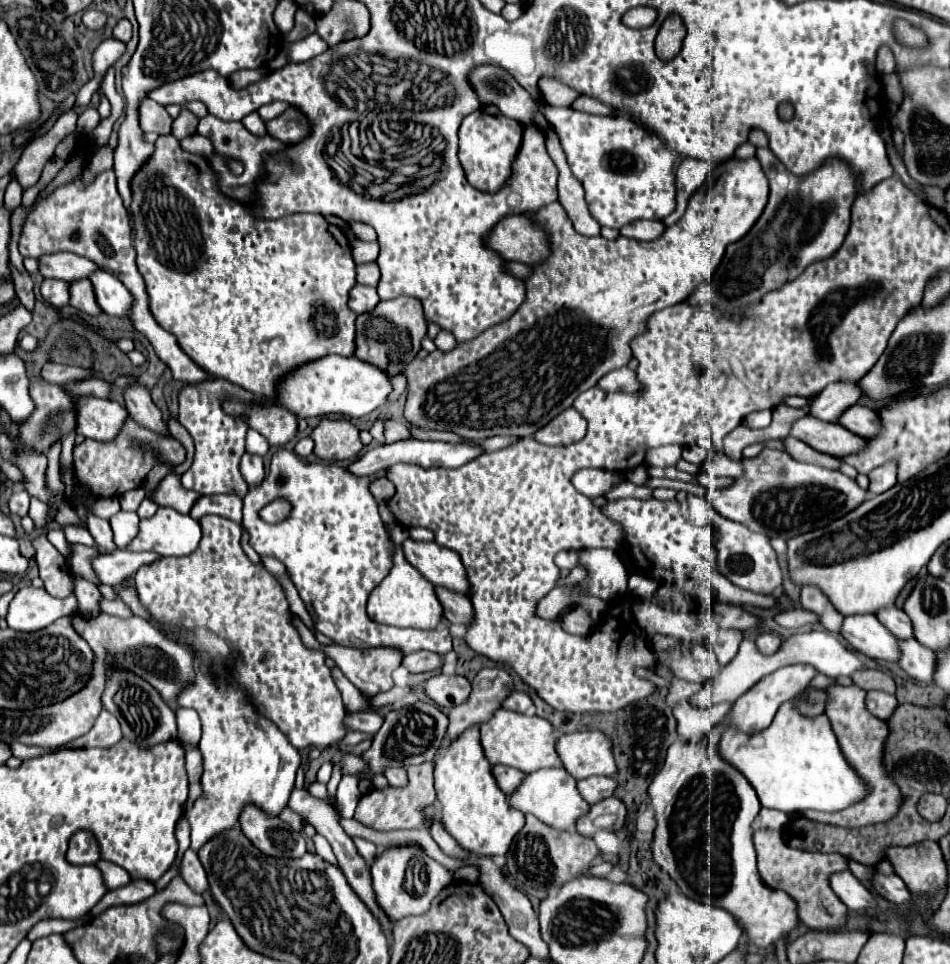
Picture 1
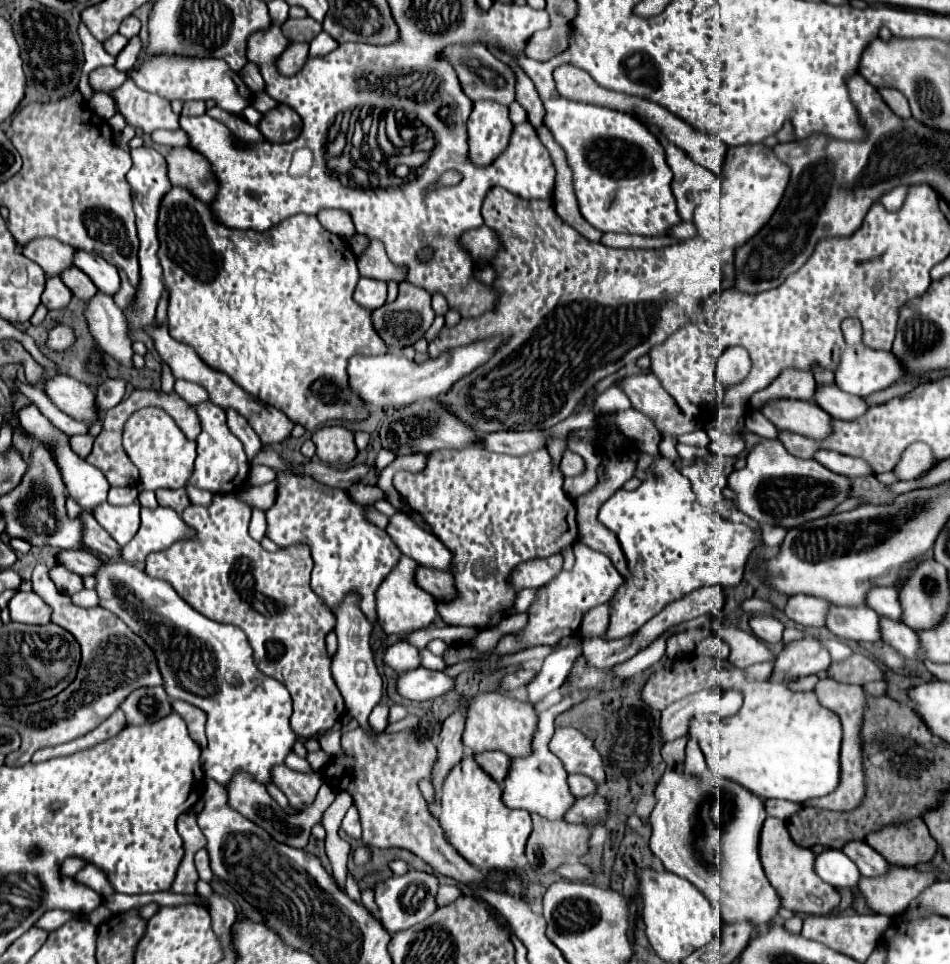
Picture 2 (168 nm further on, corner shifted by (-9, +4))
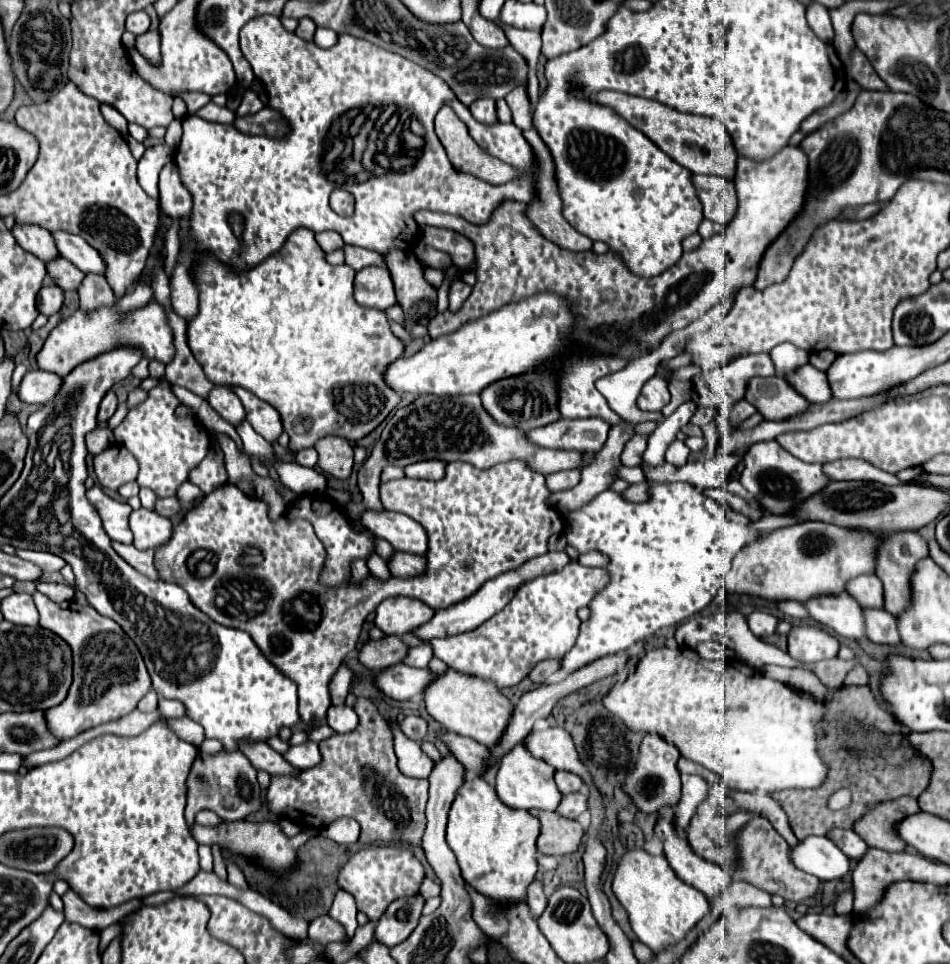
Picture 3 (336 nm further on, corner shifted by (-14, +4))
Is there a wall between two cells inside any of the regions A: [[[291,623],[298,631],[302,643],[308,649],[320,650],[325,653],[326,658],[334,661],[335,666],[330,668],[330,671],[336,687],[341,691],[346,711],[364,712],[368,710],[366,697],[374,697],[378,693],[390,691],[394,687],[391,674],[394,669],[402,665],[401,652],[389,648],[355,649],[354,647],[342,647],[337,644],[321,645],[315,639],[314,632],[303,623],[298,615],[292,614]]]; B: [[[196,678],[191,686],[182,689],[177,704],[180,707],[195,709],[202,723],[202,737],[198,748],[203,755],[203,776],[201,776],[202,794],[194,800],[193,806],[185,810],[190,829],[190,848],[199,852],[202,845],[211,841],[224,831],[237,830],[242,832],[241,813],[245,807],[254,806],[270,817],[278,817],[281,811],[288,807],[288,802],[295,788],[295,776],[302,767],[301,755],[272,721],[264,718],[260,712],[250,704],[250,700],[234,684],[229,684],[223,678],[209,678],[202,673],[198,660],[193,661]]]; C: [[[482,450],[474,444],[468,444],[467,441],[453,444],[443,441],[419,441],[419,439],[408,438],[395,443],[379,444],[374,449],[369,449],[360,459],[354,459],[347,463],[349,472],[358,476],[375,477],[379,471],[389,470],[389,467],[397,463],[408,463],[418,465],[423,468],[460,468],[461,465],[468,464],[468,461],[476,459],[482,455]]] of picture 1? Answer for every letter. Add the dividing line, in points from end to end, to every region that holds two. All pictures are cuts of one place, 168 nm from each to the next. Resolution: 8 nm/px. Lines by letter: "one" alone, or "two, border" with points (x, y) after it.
A: two, border (335, 666), (350, 682), (366, 696)
B: one
C: one

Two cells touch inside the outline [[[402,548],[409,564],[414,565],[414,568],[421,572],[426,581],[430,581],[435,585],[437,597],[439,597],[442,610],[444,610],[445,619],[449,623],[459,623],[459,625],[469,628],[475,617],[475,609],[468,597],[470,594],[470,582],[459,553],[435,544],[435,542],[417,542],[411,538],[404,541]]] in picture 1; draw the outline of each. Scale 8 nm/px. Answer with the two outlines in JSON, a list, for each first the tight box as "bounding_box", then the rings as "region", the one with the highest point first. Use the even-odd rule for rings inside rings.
[{"bounding_box":[402,538,470,594],"region":[[[408,538],[402,544],[406,560],[435,587],[470,594],[470,582],[459,553],[435,542],[417,542]]]},{"bounding_box":[436,587,475,628],"region":[[[436,587],[436,592],[444,610],[445,619],[449,623],[459,623],[469,628],[475,617],[475,609],[469,597],[444,587]]]}]

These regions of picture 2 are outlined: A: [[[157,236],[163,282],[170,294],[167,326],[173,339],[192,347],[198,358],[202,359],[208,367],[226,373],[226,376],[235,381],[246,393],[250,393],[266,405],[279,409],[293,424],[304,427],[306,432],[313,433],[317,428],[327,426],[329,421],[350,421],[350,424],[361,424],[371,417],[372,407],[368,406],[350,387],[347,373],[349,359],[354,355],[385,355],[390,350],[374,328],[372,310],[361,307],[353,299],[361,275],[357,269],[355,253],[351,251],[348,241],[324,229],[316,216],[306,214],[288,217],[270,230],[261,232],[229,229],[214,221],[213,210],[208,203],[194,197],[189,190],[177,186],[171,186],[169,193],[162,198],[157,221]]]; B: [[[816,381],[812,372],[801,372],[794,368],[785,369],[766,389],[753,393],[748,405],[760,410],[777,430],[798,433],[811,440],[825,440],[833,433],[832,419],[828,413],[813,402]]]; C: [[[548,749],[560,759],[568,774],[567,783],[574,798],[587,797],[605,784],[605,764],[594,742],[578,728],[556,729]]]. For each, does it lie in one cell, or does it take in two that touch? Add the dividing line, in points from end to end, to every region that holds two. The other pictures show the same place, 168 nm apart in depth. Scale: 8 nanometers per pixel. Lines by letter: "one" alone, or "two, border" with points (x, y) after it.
A: one
B: two, border (812, 400), (774, 397), (764, 402), (759, 409)
C: two, border (568, 774), (585, 774), (599, 787)

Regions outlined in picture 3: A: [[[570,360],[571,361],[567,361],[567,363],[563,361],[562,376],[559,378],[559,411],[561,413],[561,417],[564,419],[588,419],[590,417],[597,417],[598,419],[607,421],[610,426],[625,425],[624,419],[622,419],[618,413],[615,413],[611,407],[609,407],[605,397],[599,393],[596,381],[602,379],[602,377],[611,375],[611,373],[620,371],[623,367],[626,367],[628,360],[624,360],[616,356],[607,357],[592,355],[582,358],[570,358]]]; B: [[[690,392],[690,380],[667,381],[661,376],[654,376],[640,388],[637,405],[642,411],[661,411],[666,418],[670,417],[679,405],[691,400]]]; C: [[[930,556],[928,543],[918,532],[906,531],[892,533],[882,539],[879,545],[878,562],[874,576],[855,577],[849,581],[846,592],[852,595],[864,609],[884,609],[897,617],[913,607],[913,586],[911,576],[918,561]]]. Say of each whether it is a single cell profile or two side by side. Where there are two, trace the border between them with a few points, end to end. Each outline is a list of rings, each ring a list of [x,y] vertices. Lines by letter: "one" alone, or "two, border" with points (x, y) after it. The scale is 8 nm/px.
A: one
B: two, border (668, 381), (666, 386), (670, 393), (670, 398), (661, 410)
C: two, border (874, 575), (882, 583), (884, 608)

